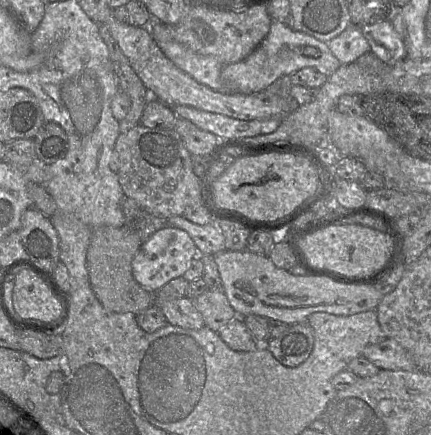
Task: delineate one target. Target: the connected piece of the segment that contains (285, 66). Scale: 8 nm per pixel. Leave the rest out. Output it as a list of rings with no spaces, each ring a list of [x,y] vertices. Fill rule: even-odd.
[[[271,19],[269,33],[258,47],[242,61],[223,67],[221,71],[222,90],[218,92],[237,94],[260,92],[276,80],[305,67],[315,67],[325,73],[328,78],[340,66],[341,63],[332,54],[327,43]]]

